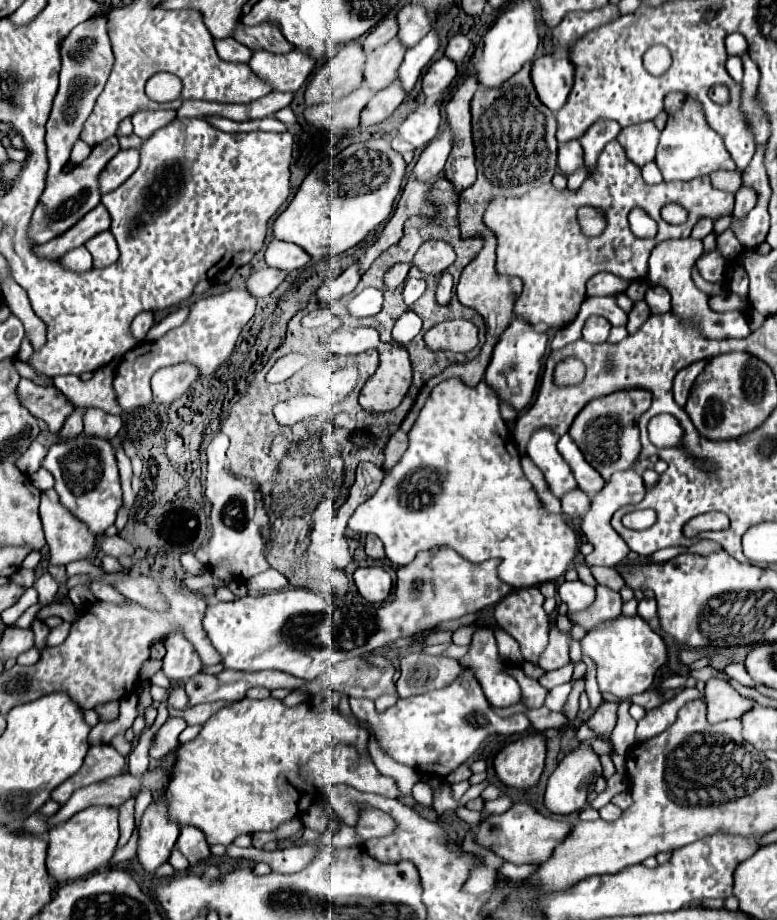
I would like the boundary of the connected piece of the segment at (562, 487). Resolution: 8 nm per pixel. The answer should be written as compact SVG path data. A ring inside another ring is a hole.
M542 426L532 434L526 454L542 470L550 492L562 496L570 490L576 490L576 480L574 474L570 474L570 466L566 466L566 460L556 450L558 438L560 436L554 434L548 426Z

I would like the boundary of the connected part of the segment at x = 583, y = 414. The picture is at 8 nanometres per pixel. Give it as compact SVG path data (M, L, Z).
M642 388L616 390L614 394L594 398L586 404L570 426L570 436L584 452L586 462L600 472L600 476L608 482L610 476L618 470L628 470L636 464L640 456L640 434L638 434L638 418L650 408L652 394Z

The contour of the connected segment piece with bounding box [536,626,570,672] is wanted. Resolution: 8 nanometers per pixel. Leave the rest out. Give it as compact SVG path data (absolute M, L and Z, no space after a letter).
M556 626L550 630L550 642L546 646L546 650L538 656L538 666L544 668L546 672L562 668L570 662L568 658L568 636L562 634Z

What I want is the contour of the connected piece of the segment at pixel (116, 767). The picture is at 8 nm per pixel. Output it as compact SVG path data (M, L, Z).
M104 746L104 750L88 750L82 768L52 790L52 800L64 804L76 788L116 776L124 772L124 768L126 768L126 758L120 752L116 752L112 746Z

